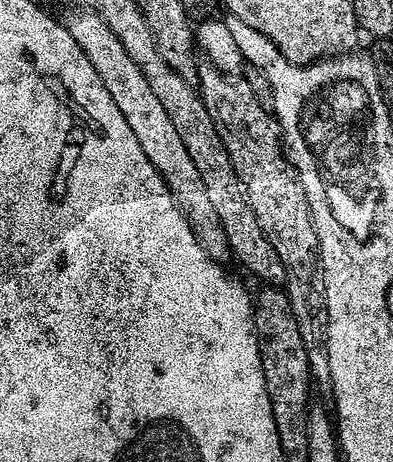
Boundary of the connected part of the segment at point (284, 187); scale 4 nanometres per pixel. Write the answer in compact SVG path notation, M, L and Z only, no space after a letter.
M203 64L199 66L199 76L197 79L197 89L199 97L203 99L205 108L209 112L209 116L213 120L213 124L217 128L217 132L221 136L221 140L225 144L225 148L229 152L229 160L233 164L233 168L237 172L239 177L239 183L242 184L244 192L247 194L247 203L253 208L253 212L257 216L257 224L261 224L261 232L265 232L267 239L273 244L273 248L277 252L277 256L281 256L283 265L287 268L287 281L285 283L285 289L289 296L289 304L293 308L293 320L297 320L297 328L301 332L301 340L305 343L305 356L309 356L309 368L311 369L311 377L314 385L317 387L324 396L331 393L331 377L329 376L329 340L327 339L327 308L323 301L323 291L320 283L317 281L317 271L320 269L319 265L319 237L315 231L315 221L313 217L312 203L307 201L305 188L302 187L302 182L299 179L298 172L293 169L289 160L283 153L283 134L279 128L278 120L274 114L269 112L268 107L262 106L257 100L257 96L253 96L253 88L249 88L249 84L242 77L231 77L222 74L215 66L210 64Z

